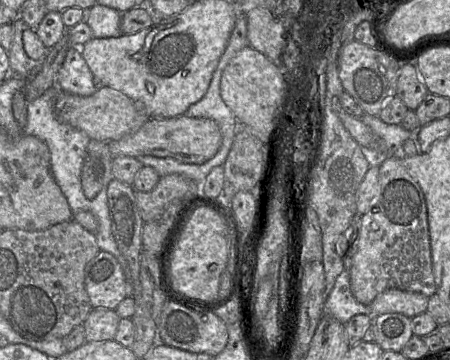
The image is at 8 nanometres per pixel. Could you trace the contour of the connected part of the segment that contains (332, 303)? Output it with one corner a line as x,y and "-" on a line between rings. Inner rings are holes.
343,270
325,301
323,316
345,324
357,314
371,314
370,305
364,305
355,299
351,291
349,270

